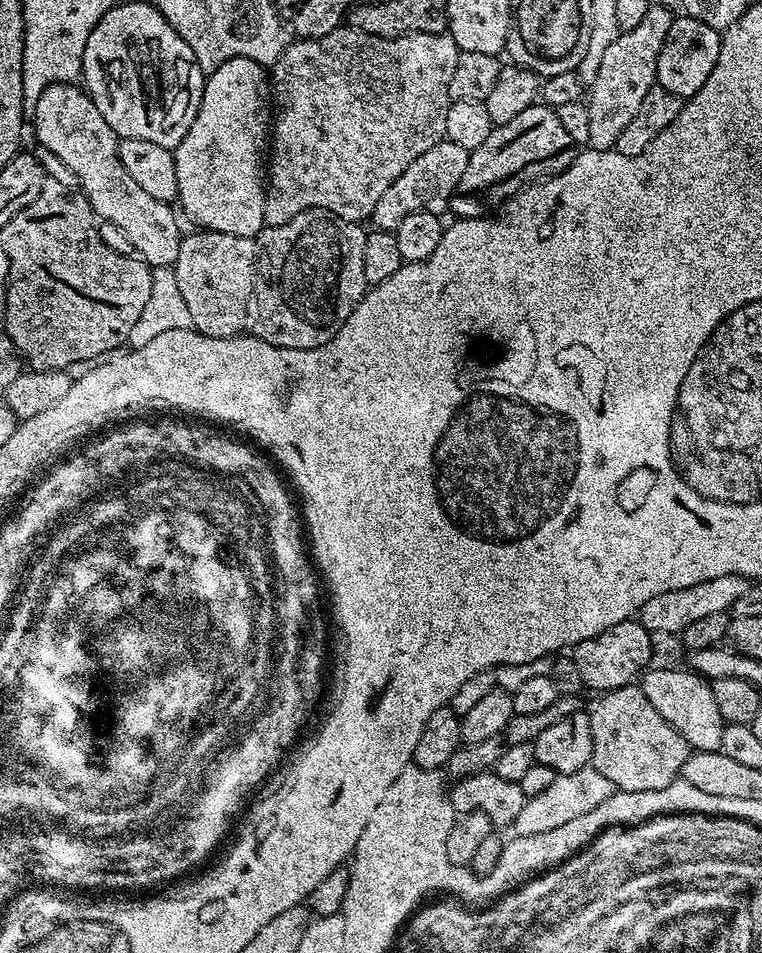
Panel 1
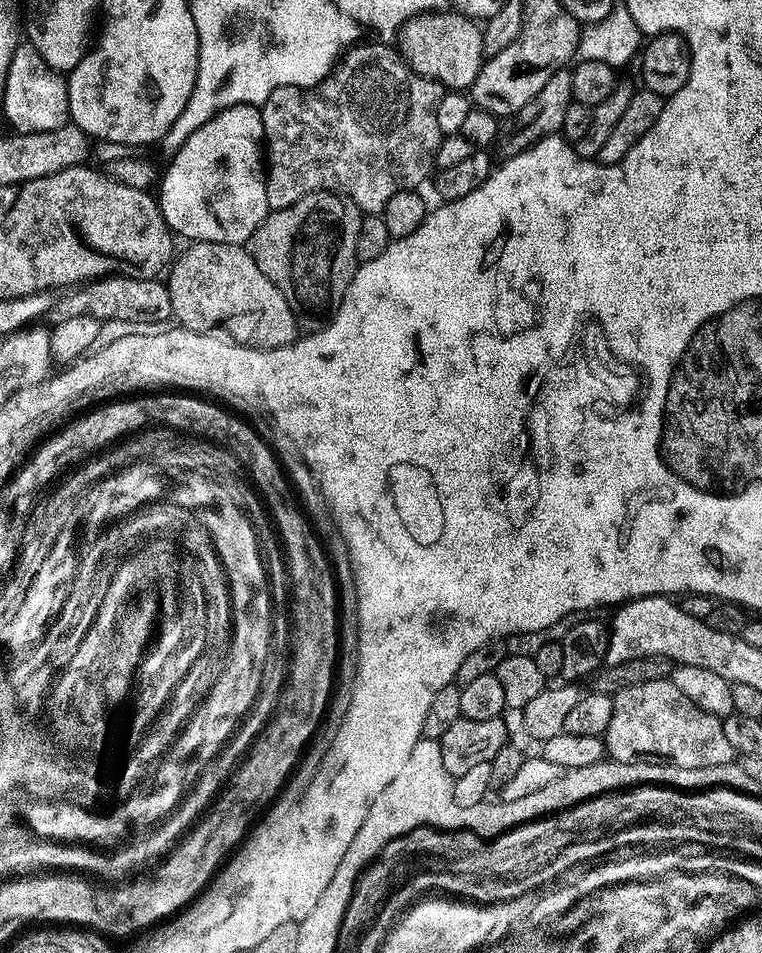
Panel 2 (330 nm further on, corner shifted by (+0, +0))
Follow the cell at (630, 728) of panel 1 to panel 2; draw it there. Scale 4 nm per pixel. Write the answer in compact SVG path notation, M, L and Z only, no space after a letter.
M671 678L643 682L612 696L614 714L602 739L609 757L618 762L669 764L670 766L722 766L737 759L734 746L722 730L723 719L706 714Z

